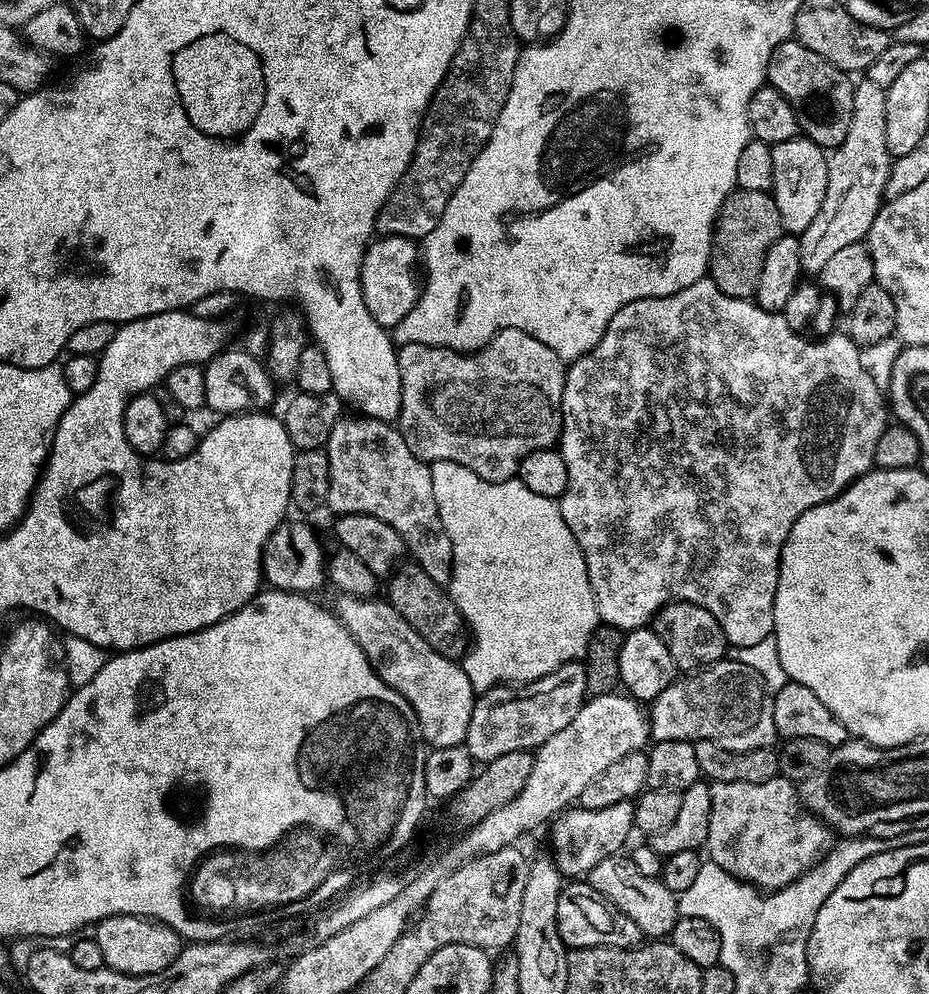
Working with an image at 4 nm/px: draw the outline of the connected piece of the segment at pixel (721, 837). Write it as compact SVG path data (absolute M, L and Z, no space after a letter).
M779 775L770 782L718 782L710 787L710 830L706 856L753 888L785 888L832 849L834 833L824 821L802 811L798 788Z

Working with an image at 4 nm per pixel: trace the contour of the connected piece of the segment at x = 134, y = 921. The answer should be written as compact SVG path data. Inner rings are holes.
M107 916L94 928L94 939L102 946L105 965L122 974L145 976L158 974L178 958L182 938L159 920L149 920L142 916Z

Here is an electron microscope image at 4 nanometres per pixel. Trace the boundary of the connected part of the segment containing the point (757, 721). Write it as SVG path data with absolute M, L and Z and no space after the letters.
M725 658L714 662L708 668L701 668L683 678L673 680L670 686L666 686L666 690L662 690L662 694L651 700L650 736L653 741L708 740L715 747L735 752L772 748L778 740L774 726L772 698L773 693L755 670L743 665L742 662Z

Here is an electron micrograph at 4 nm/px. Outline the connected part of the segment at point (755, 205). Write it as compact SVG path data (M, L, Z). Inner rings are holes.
M736 188L726 198L726 202L716 215L716 226L712 230L712 253L708 259L708 276L730 298L742 298L743 300L755 297L758 278L762 278L762 266L766 262L766 250L778 242L778 238L784 232L784 223L778 214L776 199L771 192L759 192L758 190L742 190Z

